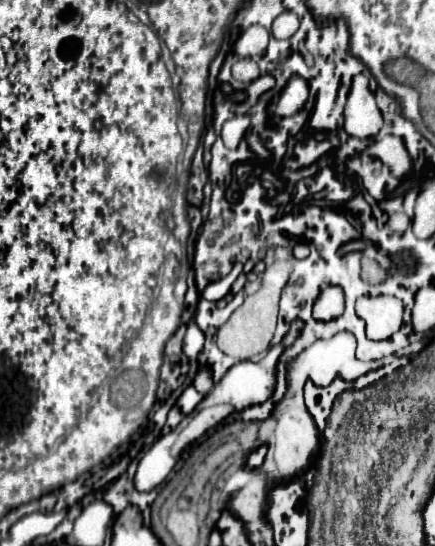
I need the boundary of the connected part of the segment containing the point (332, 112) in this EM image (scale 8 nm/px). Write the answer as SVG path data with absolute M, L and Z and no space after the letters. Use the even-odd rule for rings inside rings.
M350 86L347 88L347 94L341 94L339 100L337 100L337 96L317 96L315 108L313 108L311 116L309 116L312 129L316 131L332 131L337 128L338 121L344 121L343 113L349 89Z

